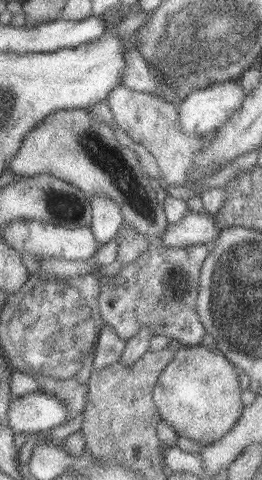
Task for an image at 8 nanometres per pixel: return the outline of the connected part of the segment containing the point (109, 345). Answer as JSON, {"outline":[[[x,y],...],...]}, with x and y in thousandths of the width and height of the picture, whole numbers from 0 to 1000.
{"outline":[[[389,677],[359,713],[363,725],[347,729],[351,771],[378,773],[454,750],[477,708],[439,698],[416,677]]]}

